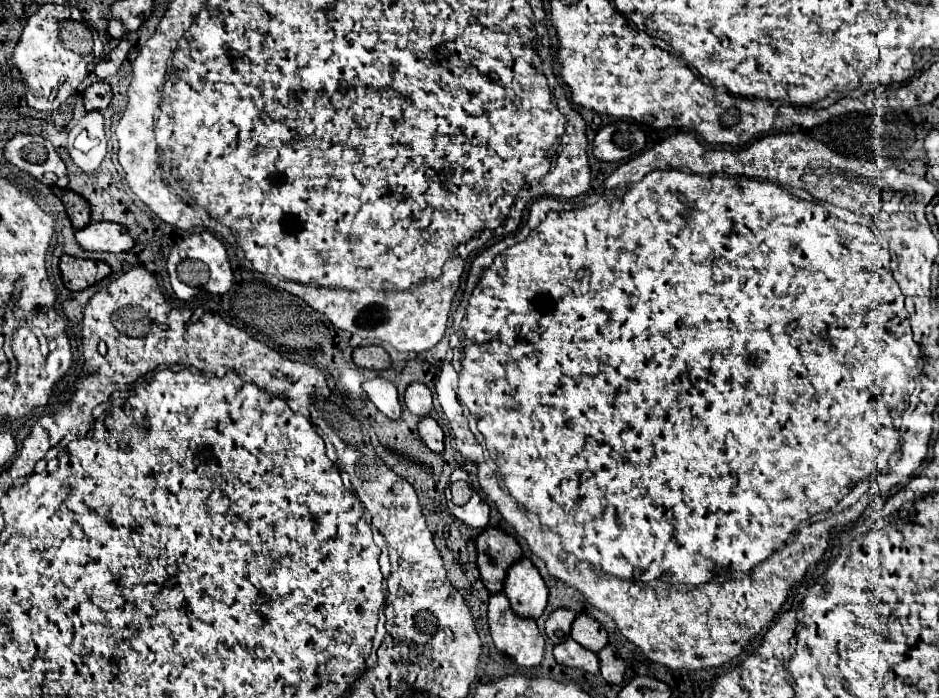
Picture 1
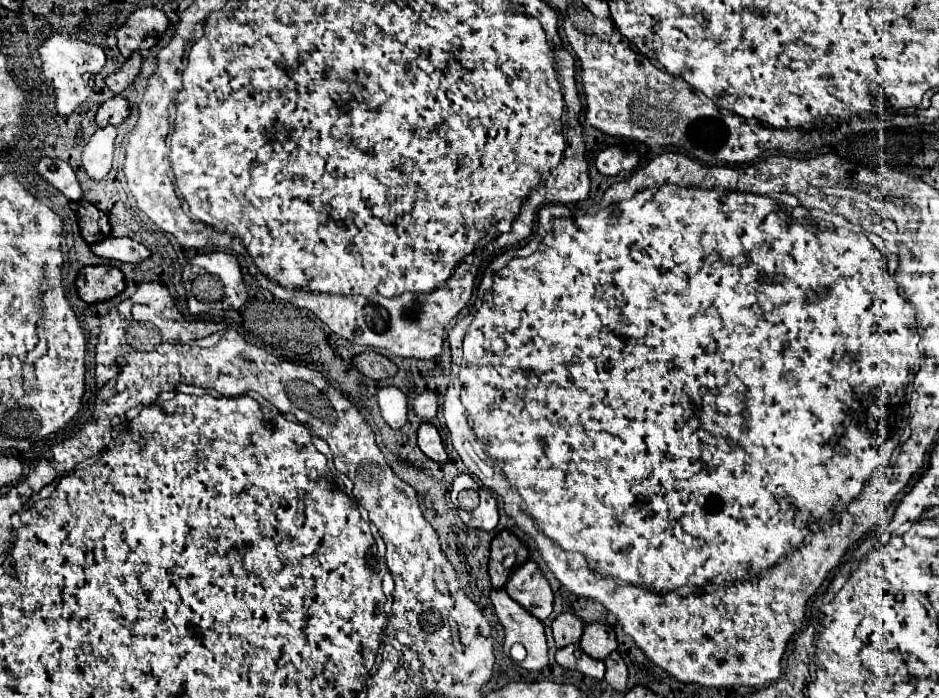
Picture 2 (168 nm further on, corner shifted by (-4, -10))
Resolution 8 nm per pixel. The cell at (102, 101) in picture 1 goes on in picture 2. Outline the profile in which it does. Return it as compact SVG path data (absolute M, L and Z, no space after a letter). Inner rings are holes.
M120 95L104 101L96 113L96 125L106 127L106 125L120 125L130 113L128 101Z

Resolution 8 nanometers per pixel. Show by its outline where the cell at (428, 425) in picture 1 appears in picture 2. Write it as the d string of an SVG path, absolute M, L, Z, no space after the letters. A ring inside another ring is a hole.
M422 423L418 429L418 447L422 449L424 455L428 455L436 463L446 463L446 451L442 445L442 437L436 431L432 423Z

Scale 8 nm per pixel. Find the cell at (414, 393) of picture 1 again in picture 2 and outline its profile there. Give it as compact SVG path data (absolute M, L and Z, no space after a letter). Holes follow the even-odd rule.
M432 391L420 393L420 395L414 399L412 409L414 409L414 413L416 413L418 417L422 417L424 421L430 421L430 419L438 413L438 397L436 397L436 393L432 393Z

